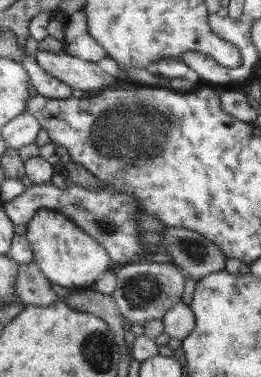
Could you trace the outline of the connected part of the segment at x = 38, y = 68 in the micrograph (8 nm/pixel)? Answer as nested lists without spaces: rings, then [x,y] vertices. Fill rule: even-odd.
[[[29,35],[27,44],[24,44],[28,50],[28,56],[23,60],[23,65],[30,74],[30,82],[36,89],[36,92],[46,97],[56,99],[66,99],[73,94],[73,87],[66,82],[59,80],[56,76],[49,74],[37,61],[36,54],[38,41]]]

